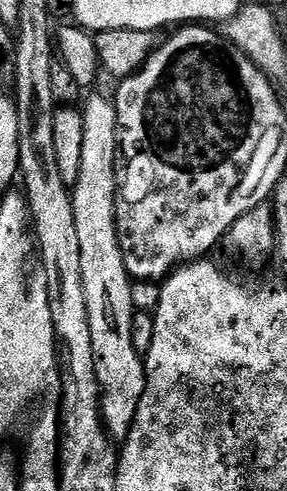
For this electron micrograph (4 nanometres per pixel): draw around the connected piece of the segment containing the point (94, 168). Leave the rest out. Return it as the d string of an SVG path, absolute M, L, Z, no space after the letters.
M90 96L81 105L84 118L84 146L80 157L80 178L72 185L76 231L80 237L80 275L84 278L84 302L88 302L88 327L92 330L92 354L96 358L96 378L102 405L102 422L106 433L115 442L125 442L132 430L136 410L140 410L140 398L144 398L146 365L143 353L132 346L132 314L136 311L132 302L134 284L124 266L122 247L118 241L116 214L116 186L118 185L118 115L113 99Z

